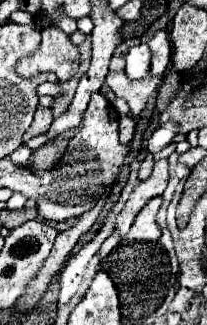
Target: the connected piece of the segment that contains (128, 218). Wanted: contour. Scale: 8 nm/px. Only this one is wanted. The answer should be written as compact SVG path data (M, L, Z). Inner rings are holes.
M160 159L160 161L154 163L152 175L150 175L146 181L140 181L140 183L134 187L130 199L126 201L124 211L122 211L120 217L116 219L116 231L122 233L122 235L126 235L126 233L130 231L130 227L132 227L132 223L134 223L138 211L140 211L152 197L162 195L164 189L166 189L166 185L168 185L168 159Z

